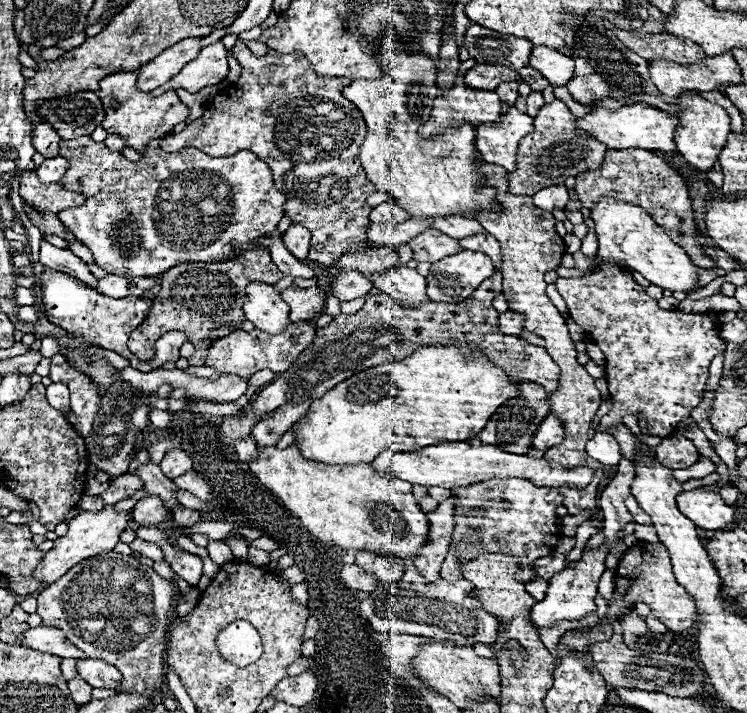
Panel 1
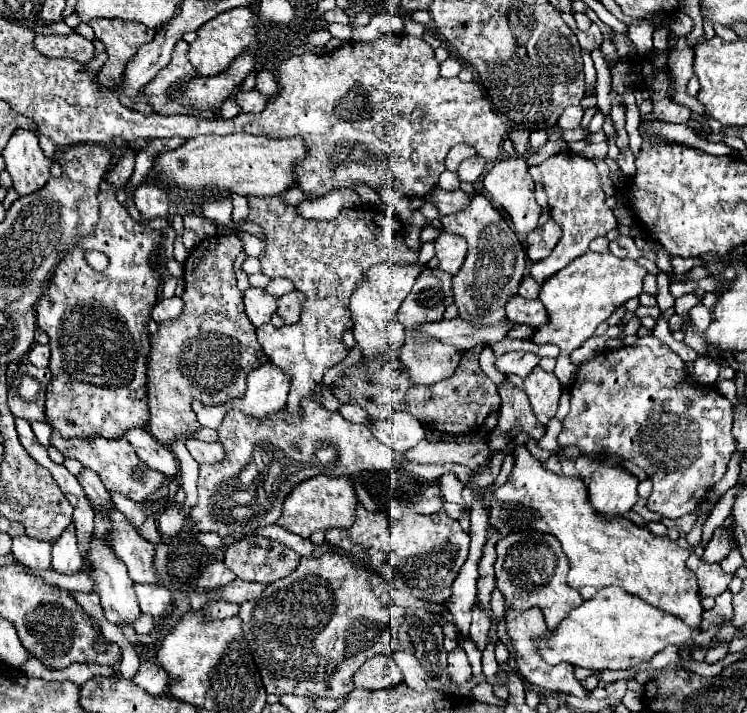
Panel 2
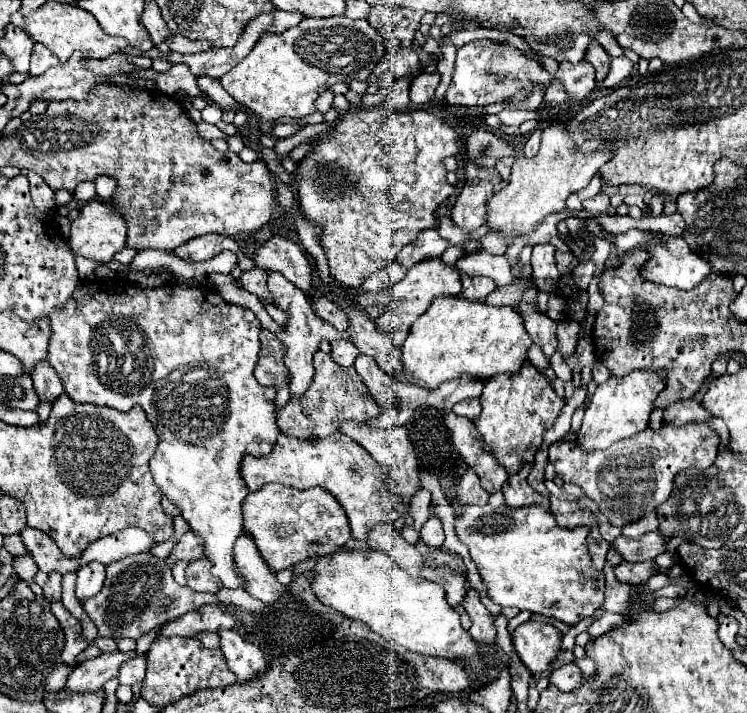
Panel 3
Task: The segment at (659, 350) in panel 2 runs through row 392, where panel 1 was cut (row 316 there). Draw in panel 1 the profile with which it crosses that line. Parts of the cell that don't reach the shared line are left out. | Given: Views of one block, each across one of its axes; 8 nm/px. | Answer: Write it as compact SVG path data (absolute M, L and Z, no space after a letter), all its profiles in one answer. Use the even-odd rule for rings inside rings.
M600 264L592 272L580 278L558 278L556 290L566 300L570 318L584 328L584 332L600 346L606 354L606 380L612 398L612 410L602 416L600 426L610 430L622 422L624 414L638 416L640 412L648 420L648 432L654 436L670 436L676 424L690 416L690 410L700 404L700 394L708 378L708 366L714 356L726 350L726 342L718 336L722 322L716 312L684 314L680 310L662 310L656 300L652 300L640 284L632 278L630 270L616 264Z

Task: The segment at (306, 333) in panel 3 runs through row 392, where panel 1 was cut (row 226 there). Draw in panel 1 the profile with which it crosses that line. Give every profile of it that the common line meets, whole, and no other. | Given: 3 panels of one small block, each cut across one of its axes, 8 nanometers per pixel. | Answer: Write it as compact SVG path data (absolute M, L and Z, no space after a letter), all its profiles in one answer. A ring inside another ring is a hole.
M292 224L286 232L284 232L284 246L298 258L298 260L306 260L308 256L308 246L310 246L310 232L302 226L302 224Z

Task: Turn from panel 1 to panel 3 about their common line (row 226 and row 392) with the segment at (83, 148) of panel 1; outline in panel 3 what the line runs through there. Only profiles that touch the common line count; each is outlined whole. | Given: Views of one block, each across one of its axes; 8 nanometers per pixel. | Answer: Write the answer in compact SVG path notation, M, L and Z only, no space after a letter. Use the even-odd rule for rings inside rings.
M94 280L94 282L78 284L74 294L68 298L66 306L62 310L56 310L54 314L50 314L50 322L52 322L52 338L48 344L48 362L52 364L52 368L58 372L60 380L64 382L66 394L74 402L80 402L80 404L90 402L90 404L100 404L100 406L110 406L116 410L130 410L136 404L140 404L144 408L148 420L152 422L152 426L160 438L158 448L150 460L150 472L152 472L154 482L176 506L182 508L184 520L204 540L206 558L210 558L214 562L212 574L218 576L226 588L242 588L242 580L236 576L234 560L232 560L232 548L242 530L242 500L250 492L250 490L246 490L246 484L242 482L240 462L246 454L252 454L256 458L270 454L272 446L276 444L276 438L280 434L280 428L278 428L276 416L274 416L276 388L260 386L258 380L254 378L254 366L256 366L258 354L260 354L260 340L258 340L260 322L256 320L252 310L226 302L214 288L208 288L208 286L174 284L174 286L158 286L158 288L140 288L138 284L132 284L126 280L112 280L112 282Z

